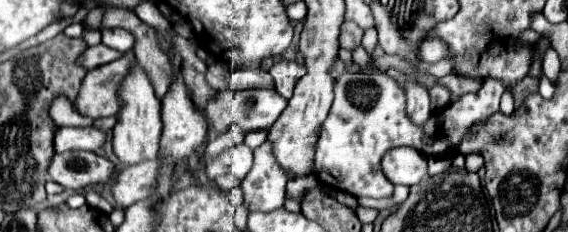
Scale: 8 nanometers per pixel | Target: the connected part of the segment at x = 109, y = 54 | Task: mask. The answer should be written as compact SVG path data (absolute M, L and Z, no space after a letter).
M96 45L96 47L88 47L86 53L78 59L80 65L88 67L88 69L94 69L94 67L100 67L100 65L106 65L110 61L116 61L122 53L120 51L112 51L110 47L106 45Z

